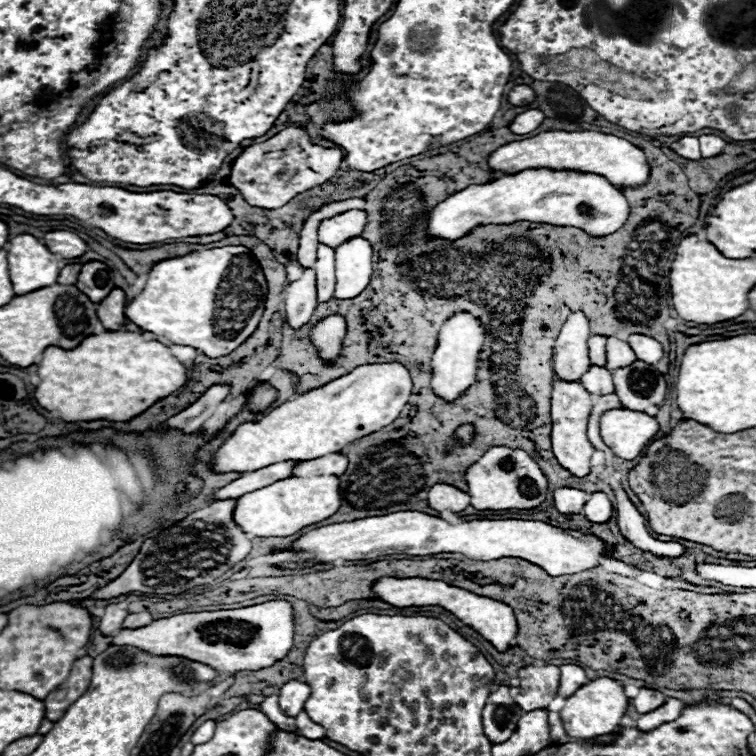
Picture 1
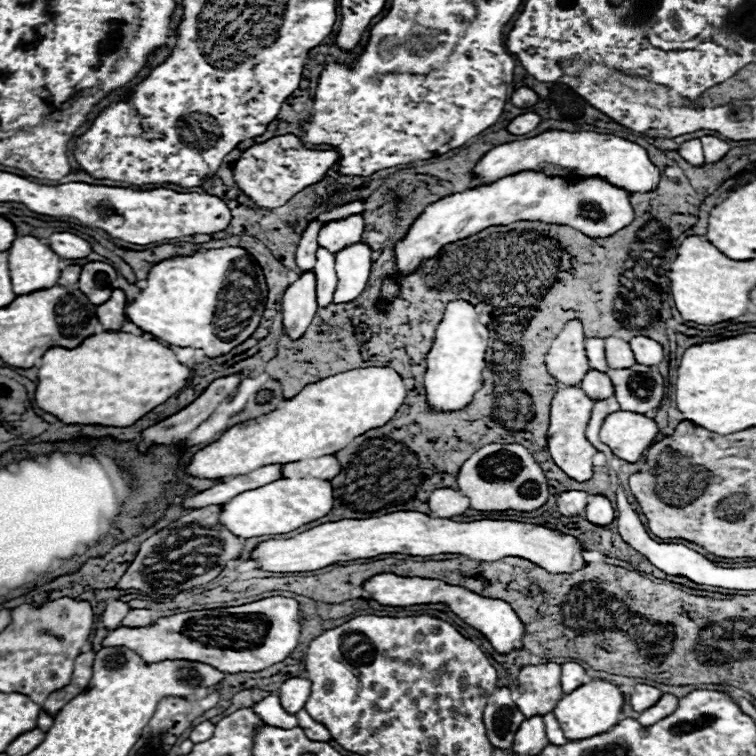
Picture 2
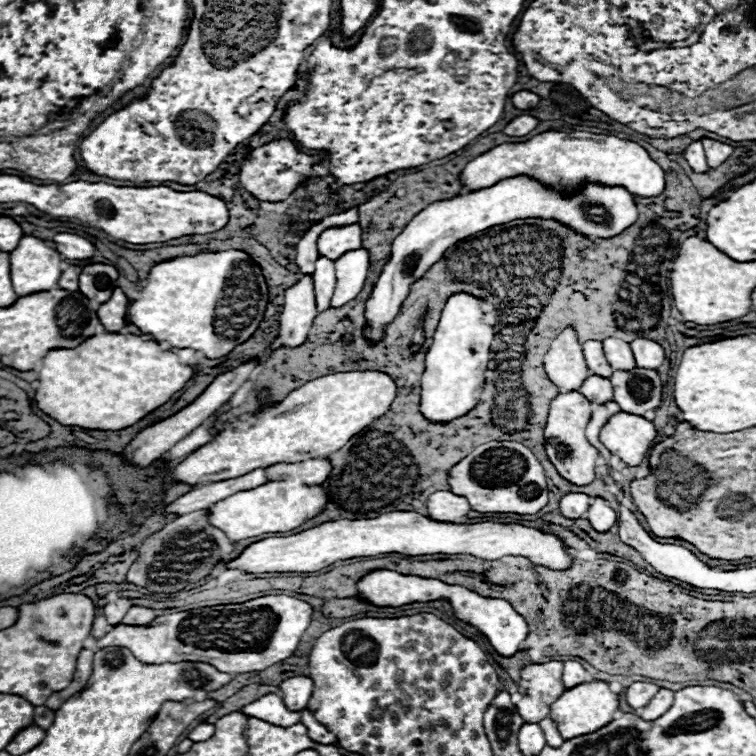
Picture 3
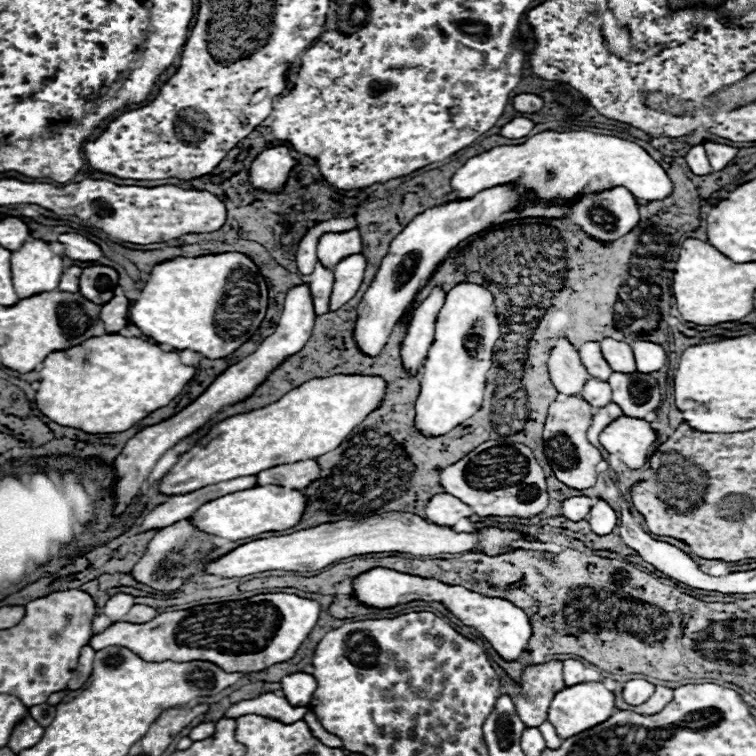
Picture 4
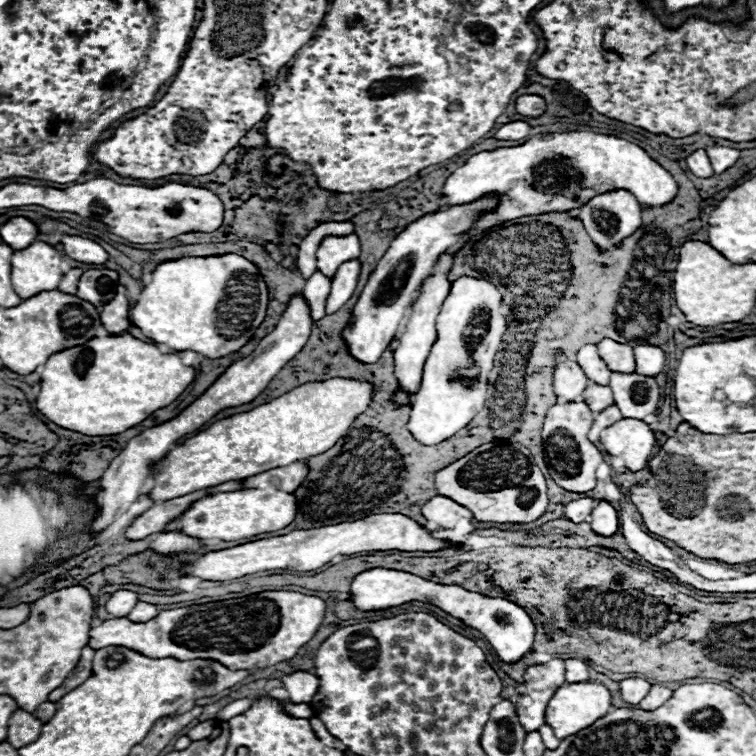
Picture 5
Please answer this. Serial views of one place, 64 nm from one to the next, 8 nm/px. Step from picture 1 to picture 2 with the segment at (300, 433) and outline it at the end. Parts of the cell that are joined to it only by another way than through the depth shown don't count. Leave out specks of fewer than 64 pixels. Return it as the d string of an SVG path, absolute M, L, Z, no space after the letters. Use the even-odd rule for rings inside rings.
M356 368L304 386L276 410L228 428L216 442L198 450L182 472L192 478L222 480L268 464L334 454L370 428L384 426L406 396L402 378L390 368Z

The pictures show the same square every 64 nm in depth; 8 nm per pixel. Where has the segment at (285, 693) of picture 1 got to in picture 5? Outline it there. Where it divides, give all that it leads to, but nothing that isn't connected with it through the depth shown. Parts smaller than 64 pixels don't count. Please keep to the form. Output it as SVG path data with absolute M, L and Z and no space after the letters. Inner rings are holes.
M300 670L300 672L284 676L282 682L284 682L284 688L290 694L290 702L292 704L302 704L302 702L310 702L312 700L312 696L318 690L318 682L320 680L314 674Z

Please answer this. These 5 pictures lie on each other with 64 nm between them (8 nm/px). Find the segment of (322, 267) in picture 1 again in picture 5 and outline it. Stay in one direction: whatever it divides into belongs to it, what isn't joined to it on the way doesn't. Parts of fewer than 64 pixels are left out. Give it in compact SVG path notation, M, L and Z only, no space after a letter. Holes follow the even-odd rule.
M318 270L306 280L306 286L302 290L302 296L312 312L312 320L320 320L324 316L324 308L326 308L326 298L328 298L328 290L330 290L330 282L324 274L320 274Z

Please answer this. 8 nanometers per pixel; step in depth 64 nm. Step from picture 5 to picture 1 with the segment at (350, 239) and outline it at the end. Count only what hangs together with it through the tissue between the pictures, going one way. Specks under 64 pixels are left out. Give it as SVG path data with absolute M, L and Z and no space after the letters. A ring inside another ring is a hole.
M348 210L340 216L328 218L320 222L320 242L328 244L330 248L338 248L344 244L344 240L352 240L352 236L360 236L366 224L366 212L364 210Z

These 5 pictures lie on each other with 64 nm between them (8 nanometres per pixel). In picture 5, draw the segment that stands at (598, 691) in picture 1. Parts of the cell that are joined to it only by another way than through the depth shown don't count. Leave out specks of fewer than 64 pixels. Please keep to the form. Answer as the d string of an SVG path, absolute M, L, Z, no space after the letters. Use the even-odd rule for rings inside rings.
M576 682L576 684L564 684L558 688L552 696L552 700L546 706L546 724L554 730L554 736L564 740L566 736L572 736L590 724L594 724L598 718L612 712L612 696L606 686L598 682Z

